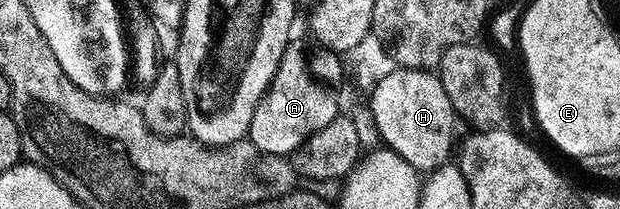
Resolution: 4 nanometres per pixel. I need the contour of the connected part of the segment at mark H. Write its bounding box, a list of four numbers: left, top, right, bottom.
[370,66,458,173]

